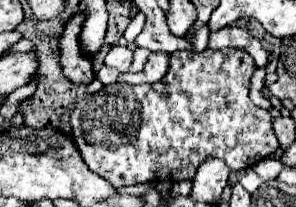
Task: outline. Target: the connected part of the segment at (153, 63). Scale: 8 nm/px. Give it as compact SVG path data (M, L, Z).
M154 52L148 58L142 72L138 72L138 74L132 74L132 72L120 74L118 80L126 82L126 84L152 84L152 82L160 82L162 76L166 74L166 70L168 70L168 54Z

